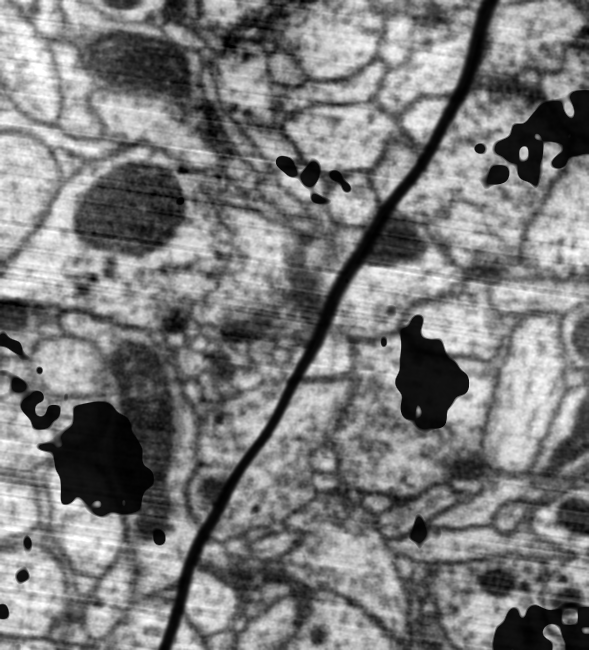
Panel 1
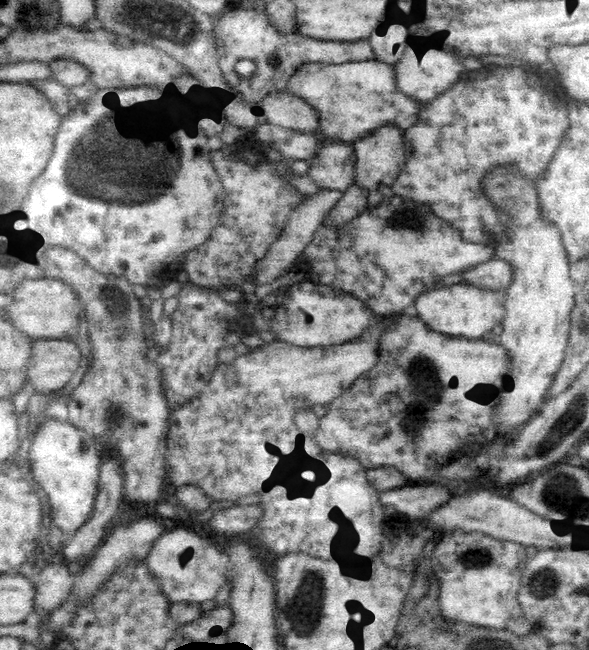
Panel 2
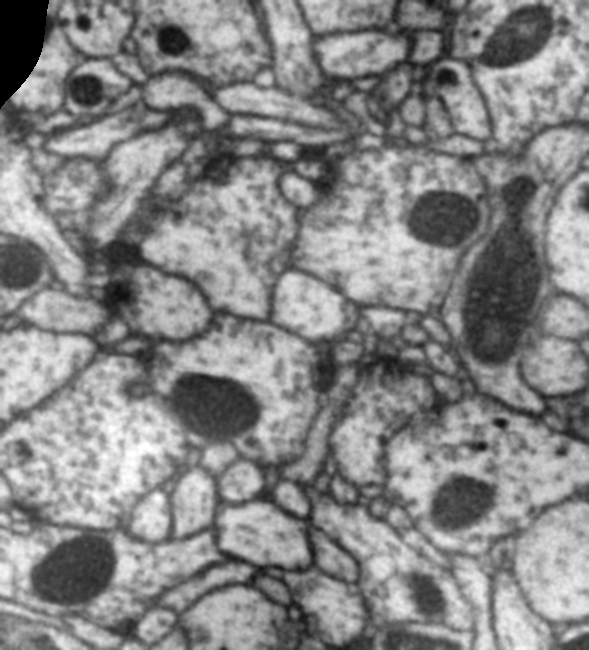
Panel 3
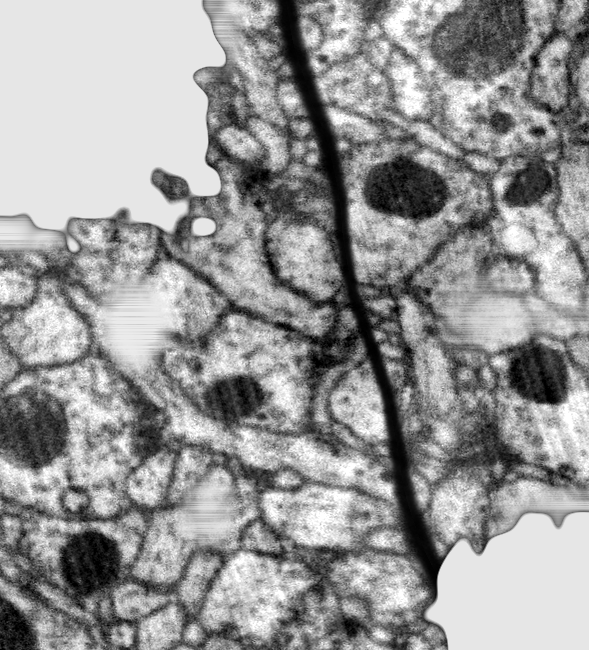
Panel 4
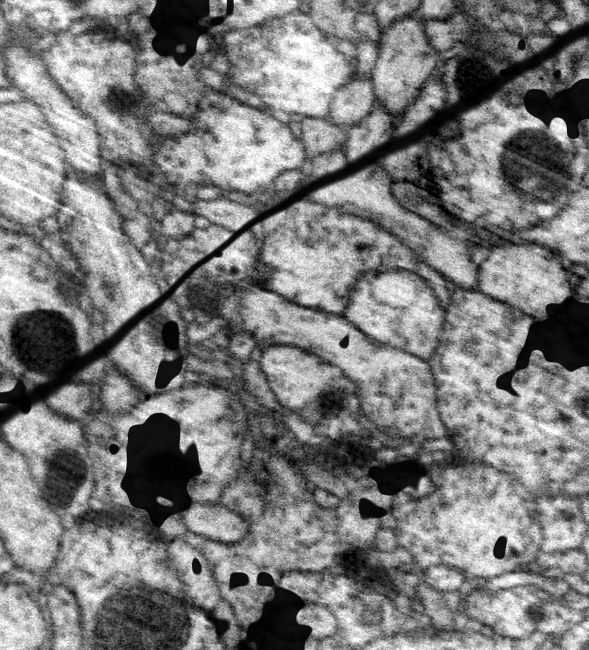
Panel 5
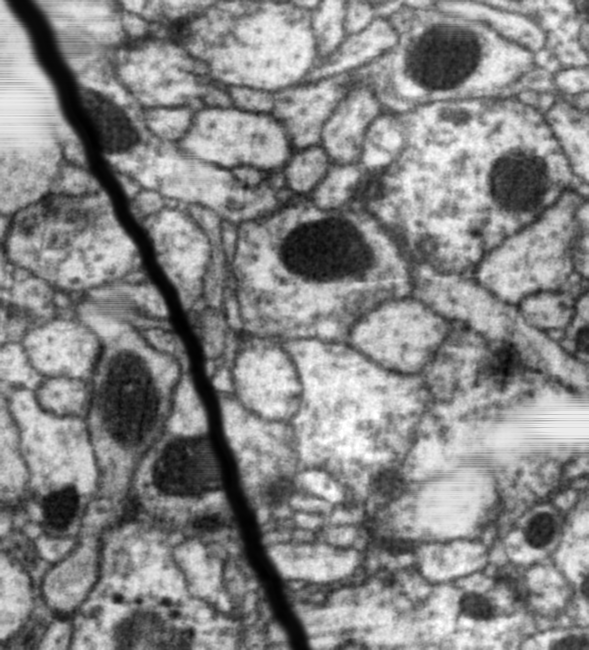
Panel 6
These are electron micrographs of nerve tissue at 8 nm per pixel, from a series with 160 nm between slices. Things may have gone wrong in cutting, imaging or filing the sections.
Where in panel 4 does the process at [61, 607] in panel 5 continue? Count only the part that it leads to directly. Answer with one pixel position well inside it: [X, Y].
[550, 83]

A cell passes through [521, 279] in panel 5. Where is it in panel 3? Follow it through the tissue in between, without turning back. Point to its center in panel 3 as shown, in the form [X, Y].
[25, 365]

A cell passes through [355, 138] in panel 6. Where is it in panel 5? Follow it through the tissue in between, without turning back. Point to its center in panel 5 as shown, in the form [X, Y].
[406, 58]

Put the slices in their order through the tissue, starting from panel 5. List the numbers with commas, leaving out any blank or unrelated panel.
5, 4, 6, 3, 1, 2

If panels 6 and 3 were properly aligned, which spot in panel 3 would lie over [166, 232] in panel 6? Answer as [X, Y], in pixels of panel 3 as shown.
[381, 464]

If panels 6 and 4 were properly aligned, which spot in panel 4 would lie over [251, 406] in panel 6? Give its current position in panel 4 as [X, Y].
[319, 245]

